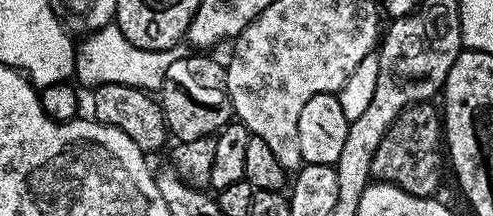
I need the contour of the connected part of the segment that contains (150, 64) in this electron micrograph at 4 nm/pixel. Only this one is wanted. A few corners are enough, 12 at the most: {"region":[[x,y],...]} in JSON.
{"region":[[116,23],[84,34],[83,86],[157,91],[175,60],[135,47]]}

